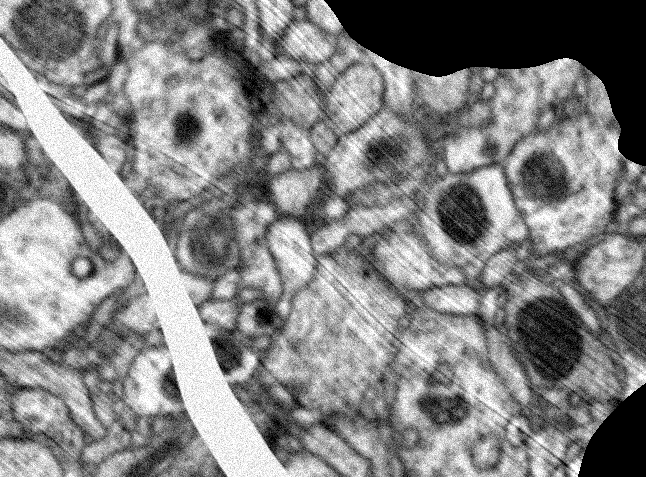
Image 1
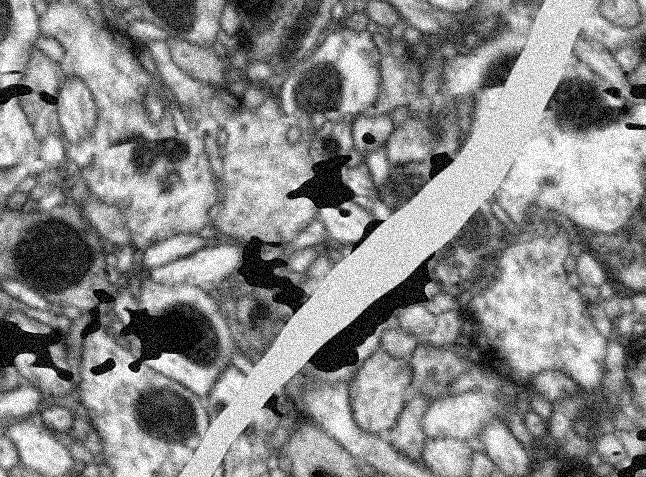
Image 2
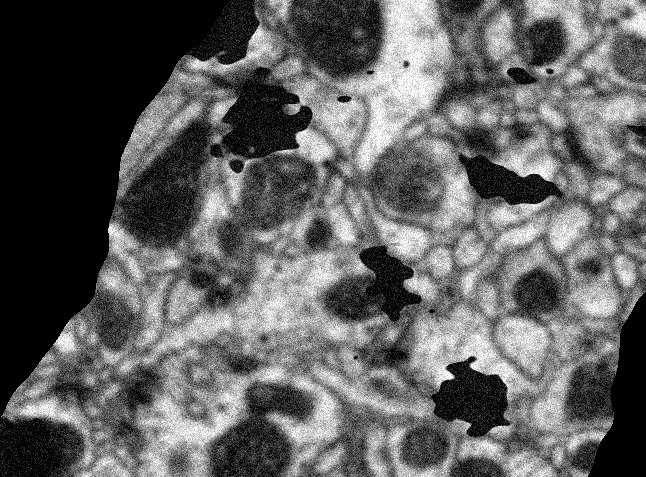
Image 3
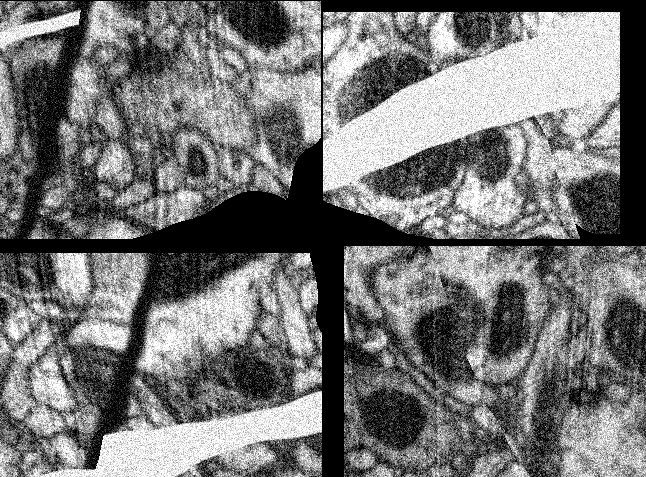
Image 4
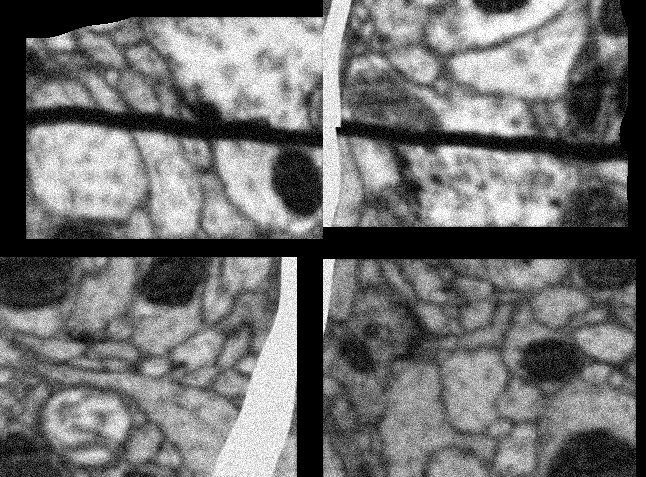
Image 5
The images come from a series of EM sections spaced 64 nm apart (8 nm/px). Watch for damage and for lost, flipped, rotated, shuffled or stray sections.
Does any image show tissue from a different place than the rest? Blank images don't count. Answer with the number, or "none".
5

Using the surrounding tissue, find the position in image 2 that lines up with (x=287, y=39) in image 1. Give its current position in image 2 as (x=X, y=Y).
(x=472, y=414)

